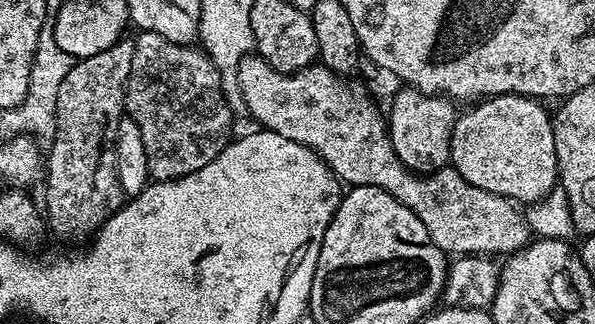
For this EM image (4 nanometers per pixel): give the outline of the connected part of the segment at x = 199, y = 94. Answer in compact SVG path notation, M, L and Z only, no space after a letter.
M141 32L137 36L134 41L134 58L131 60L130 76L126 82L124 113L131 120L135 120L135 124L139 128L139 136L143 136L143 148L147 148L147 168L150 179L153 182L170 182L176 178L199 172L199 168L211 164L211 160L215 160L215 156L219 156L219 152L231 141L229 125L235 121L235 115L225 102L225 94L221 91L221 72L217 69L217 65L210 60L204 49L196 48L197 50L193 50L195 48L192 45L173 43L156 33Z

